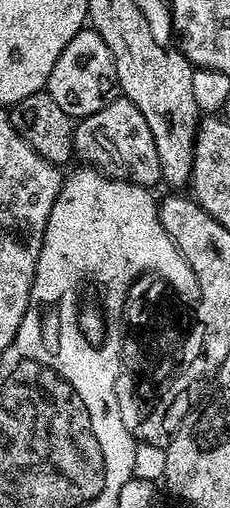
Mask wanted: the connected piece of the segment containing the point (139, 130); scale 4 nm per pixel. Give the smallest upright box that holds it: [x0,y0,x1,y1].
[74,95,163,187]

